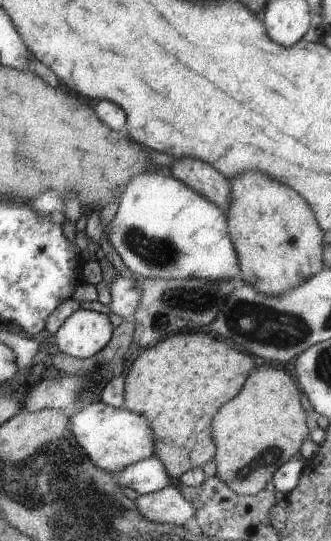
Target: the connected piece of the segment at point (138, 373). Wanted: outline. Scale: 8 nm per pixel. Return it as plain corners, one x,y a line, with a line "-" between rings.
205,329
179,332
145,348
129,366
124,379
123,404
121,408
138,413
150,424
154,436
154,457
161,462
168,478
178,483
179,476
191,468
203,467
214,459
217,446
211,437
210,424
218,413
217,408
234,399
253,371
253,358
229,346
220,338
211,338

